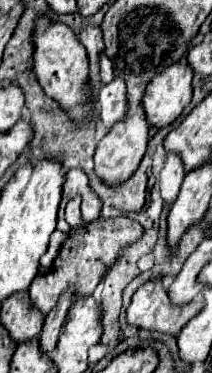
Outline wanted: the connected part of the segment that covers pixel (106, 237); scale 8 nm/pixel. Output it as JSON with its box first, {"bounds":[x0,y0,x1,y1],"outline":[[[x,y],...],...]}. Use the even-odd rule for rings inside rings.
{"bounds":[30,197,142,315],"outline":[[[74,197],[68,201],[66,205],[66,221],[72,227],[86,227],[88,233],[86,235],[70,235],[66,239],[66,243],[62,245],[62,251],[58,253],[58,259],[54,259],[52,267],[44,273],[38,275],[34,279],[34,283],[30,285],[30,301],[32,305],[42,313],[48,315],[54,307],[58,297],[66,291],[66,287],[74,287],[74,295],[72,295],[72,305],[82,299],[92,295],[92,291],[96,289],[96,285],[100,283],[100,279],[110,271],[110,267],[122,257],[122,253],[136,243],[142,237],[142,225],[130,217],[118,217],[118,219],[96,219],[92,223],[84,223],[80,219],[80,197]]]}

